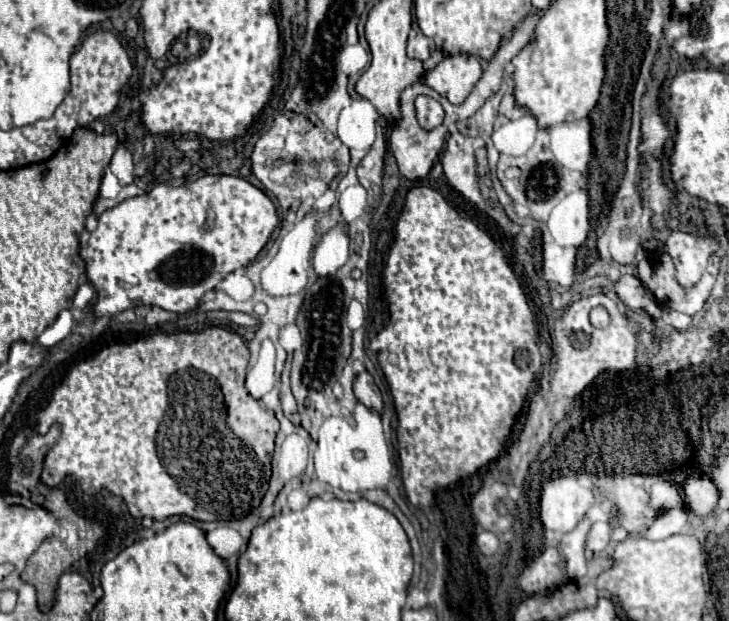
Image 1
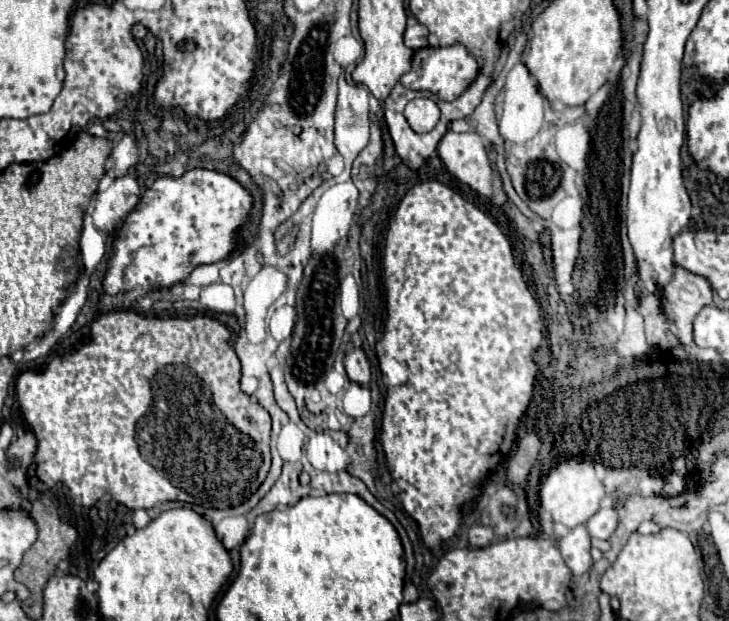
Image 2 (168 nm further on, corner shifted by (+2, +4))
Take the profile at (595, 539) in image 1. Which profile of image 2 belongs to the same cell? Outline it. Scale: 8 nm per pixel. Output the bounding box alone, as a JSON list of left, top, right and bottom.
[588,508,618,538]

